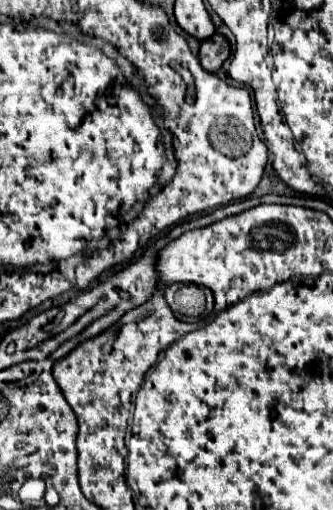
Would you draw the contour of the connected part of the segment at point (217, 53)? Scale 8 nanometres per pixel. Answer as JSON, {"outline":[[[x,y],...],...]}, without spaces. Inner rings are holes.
{"outline":[[[215,34],[213,38],[205,40],[199,50],[199,64],[211,72],[217,74],[217,70],[223,66],[223,62],[229,56],[229,44],[221,34]]]}

